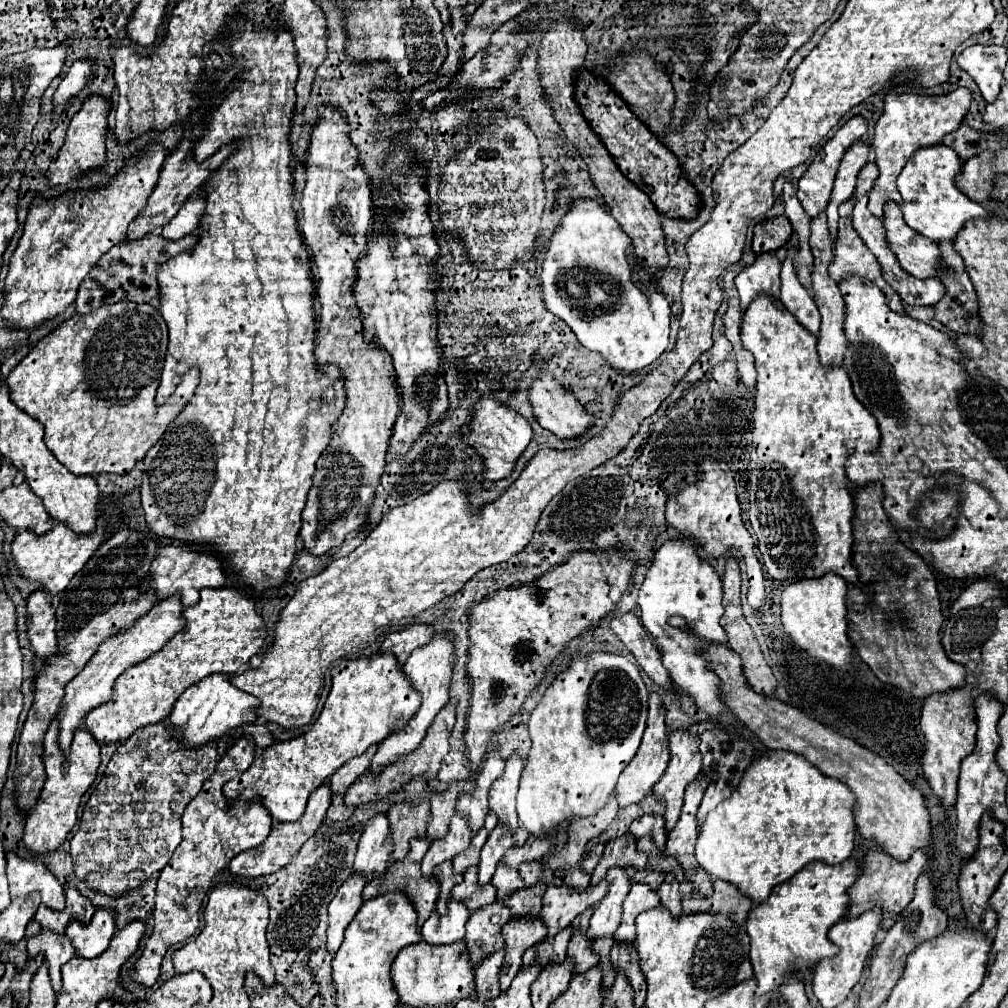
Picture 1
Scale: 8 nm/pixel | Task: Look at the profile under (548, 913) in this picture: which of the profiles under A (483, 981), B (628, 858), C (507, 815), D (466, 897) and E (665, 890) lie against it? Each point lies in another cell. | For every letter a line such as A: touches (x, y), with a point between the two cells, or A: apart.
A: apart
B: touches (597, 883)
C: apart
D: apart
E: apart

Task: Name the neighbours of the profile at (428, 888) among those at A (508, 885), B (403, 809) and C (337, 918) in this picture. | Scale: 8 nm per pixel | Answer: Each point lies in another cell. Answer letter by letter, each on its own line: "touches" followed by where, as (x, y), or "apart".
A: apart
B: touches (409, 848)
C: touches (363, 889)

